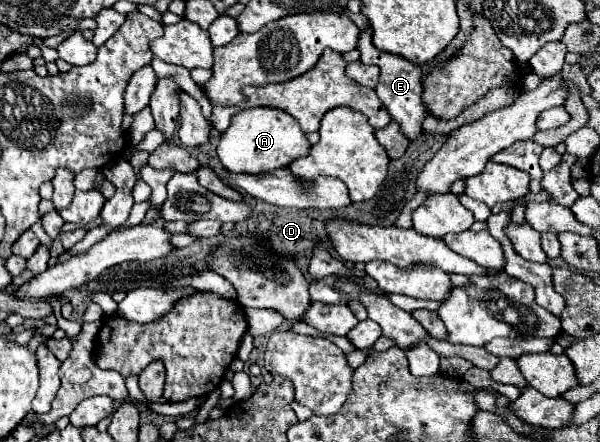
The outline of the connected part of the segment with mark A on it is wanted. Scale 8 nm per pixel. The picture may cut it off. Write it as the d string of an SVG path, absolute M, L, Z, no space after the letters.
M247 108L231 118L229 128L221 134L217 156L223 166L237 174L263 174L289 166L293 160L309 154L309 140L301 132L297 120L279 108Z

